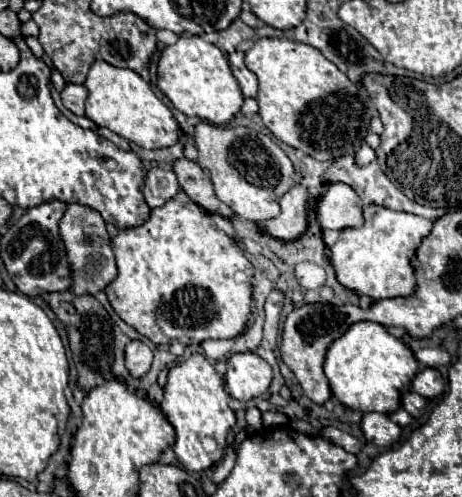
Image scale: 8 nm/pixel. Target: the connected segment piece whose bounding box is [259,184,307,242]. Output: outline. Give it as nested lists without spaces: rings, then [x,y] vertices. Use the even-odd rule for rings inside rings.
[[[293,186],[279,200],[281,214],[271,220],[259,222],[263,232],[279,240],[297,240],[307,230],[307,190],[303,186]]]

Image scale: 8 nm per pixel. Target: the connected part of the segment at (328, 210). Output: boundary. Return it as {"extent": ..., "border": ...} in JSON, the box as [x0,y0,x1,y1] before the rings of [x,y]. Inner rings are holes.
{"extent":[319,182,363,230],"border":[[[343,182],[329,184],[325,196],[319,202],[319,218],[321,226],[329,230],[359,228],[363,226],[361,198],[351,186]]]}

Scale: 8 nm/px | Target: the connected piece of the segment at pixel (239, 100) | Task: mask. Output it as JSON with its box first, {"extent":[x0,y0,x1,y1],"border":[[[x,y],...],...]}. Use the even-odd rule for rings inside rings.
{"extent":[157,34,243,124],"border":[[[185,34],[173,46],[163,48],[157,64],[157,88],[177,110],[211,124],[229,124],[243,104],[243,94],[225,54],[217,46],[191,34]]]}

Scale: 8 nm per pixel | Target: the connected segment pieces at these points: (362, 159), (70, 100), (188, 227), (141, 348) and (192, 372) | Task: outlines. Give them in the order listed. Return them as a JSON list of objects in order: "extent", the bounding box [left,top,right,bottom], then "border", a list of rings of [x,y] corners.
[{"extent":[355,144,375,166],"border":[[[363,144],[361,150],[355,154],[355,160],[359,162],[359,166],[365,166],[365,164],[373,162],[373,160],[375,160],[375,152],[373,152],[373,148],[367,146],[367,144]]]},{"extent":[61,84,87,116],"border":[[[67,84],[65,90],[61,92],[63,106],[71,110],[75,116],[83,116],[85,112],[85,100],[87,100],[87,88],[79,84]]]},{"extent":[105,200,253,346],"border":[[[169,200],[165,206],[153,208],[149,220],[143,226],[121,230],[121,234],[111,240],[111,248],[117,258],[119,274],[105,288],[107,298],[113,310],[141,336],[147,336],[155,344],[169,344],[171,340],[179,340],[189,346],[201,344],[209,338],[235,338],[245,330],[247,318],[251,314],[253,266],[245,252],[237,248],[233,240],[221,228],[217,228],[211,216],[205,214],[197,204],[179,204],[177,200]]]},{"extent":[125,340,153,378],"border":[[[131,340],[125,346],[125,366],[135,378],[141,378],[143,374],[147,374],[151,368],[151,362],[153,362],[153,352],[141,340]]]},{"extent":[161,352,235,470],"border":[[[195,352],[187,360],[169,370],[165,384],[165,398],[161,410],[173,424],[177,440],[173,450],[185,470],[207,470],[223,458],[227,446],[227,434],[235,426],[235,412],[229,408],[229,394],[225,392],[225,380],[215,372],[209,360]]]}]

